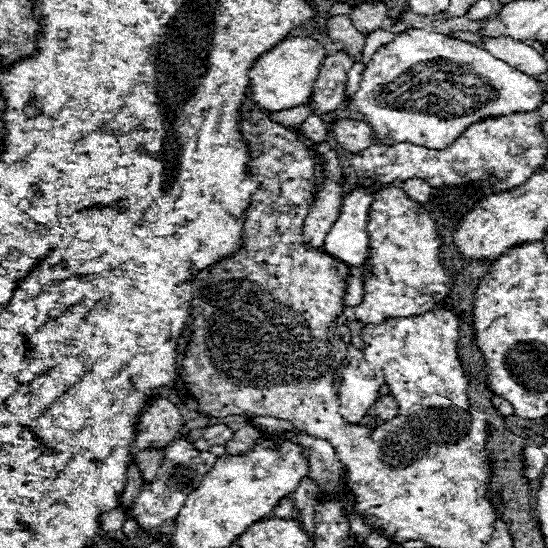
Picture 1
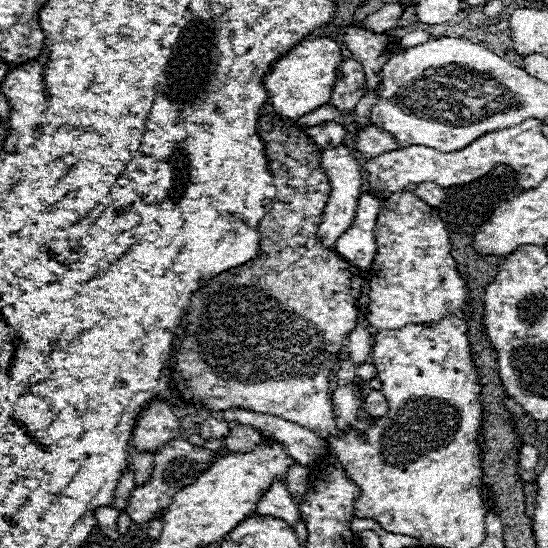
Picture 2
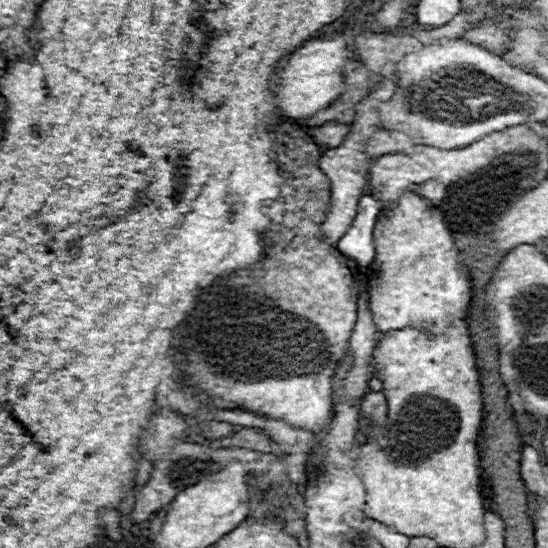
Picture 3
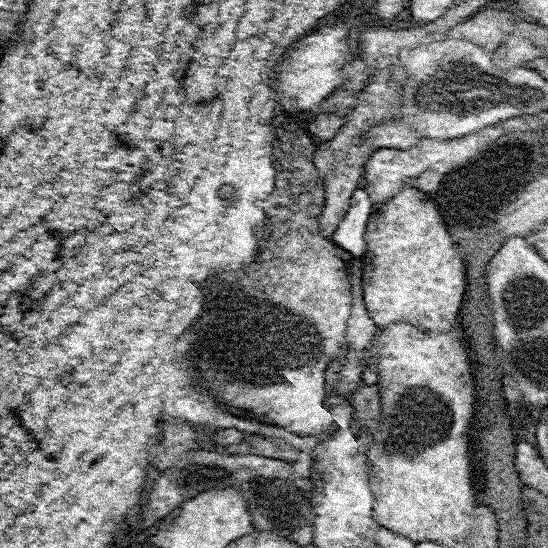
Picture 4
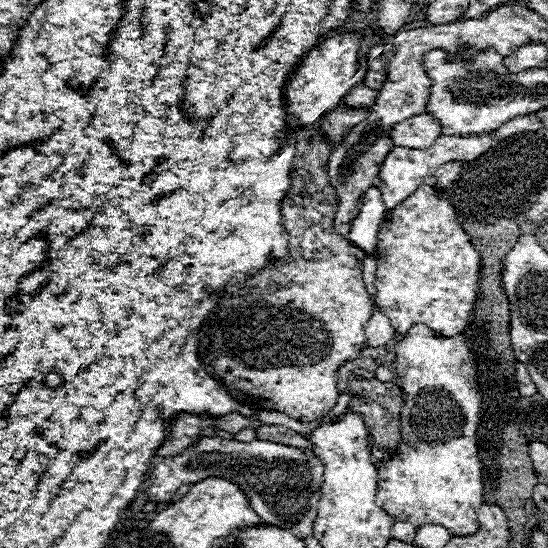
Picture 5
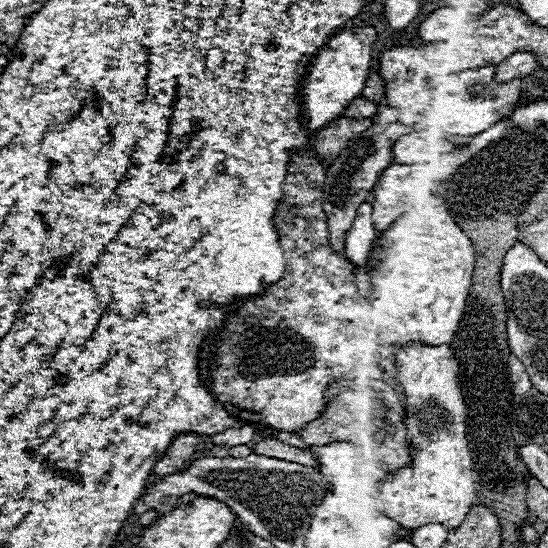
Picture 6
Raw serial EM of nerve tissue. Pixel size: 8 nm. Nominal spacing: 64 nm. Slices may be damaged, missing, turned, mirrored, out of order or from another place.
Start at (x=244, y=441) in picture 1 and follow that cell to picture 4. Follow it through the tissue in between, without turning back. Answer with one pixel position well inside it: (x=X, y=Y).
(x=272, y=448)

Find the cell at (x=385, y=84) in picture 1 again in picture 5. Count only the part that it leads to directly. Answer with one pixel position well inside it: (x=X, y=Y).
(x=468, y=99)

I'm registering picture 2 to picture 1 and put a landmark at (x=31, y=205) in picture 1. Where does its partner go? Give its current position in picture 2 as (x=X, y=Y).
(x=41, y=210)

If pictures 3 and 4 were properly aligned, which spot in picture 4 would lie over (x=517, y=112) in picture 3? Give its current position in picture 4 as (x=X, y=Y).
(x=511, y=105)

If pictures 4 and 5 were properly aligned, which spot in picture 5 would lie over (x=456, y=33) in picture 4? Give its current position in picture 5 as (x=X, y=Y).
(x=469, y=32)

